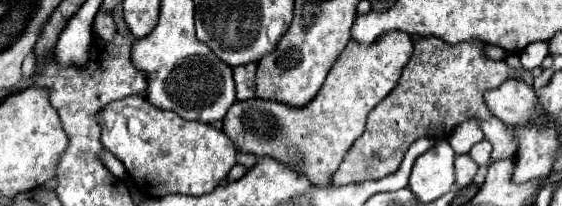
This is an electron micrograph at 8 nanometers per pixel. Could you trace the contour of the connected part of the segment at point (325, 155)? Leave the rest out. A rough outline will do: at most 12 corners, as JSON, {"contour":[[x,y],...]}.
{"contour":[[350,39],[304,107],[236,101],[224,133],[328,185],[412,55]]}

